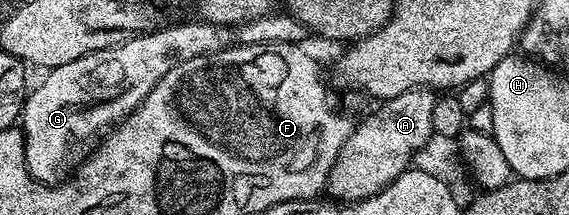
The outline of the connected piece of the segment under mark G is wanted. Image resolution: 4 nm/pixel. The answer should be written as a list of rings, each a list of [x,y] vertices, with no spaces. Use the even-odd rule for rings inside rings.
[[[193,22],[174,23],[171,27],[162,25],[156,31],[135,35],[115,47],[68,61],[68,65],[49,68],[43,74],[46,76],[42,84],[27,94],[20,116],[26,167],[30,174],[47,185],[63,182],[71,174],[70,163],[79,162],[82,146],[98,134],[109,132],[140,107],[164,73],[184,61],[192,61],[192,57],[215,55],[231,46],[231,28],[222,27],[219,23]]]

